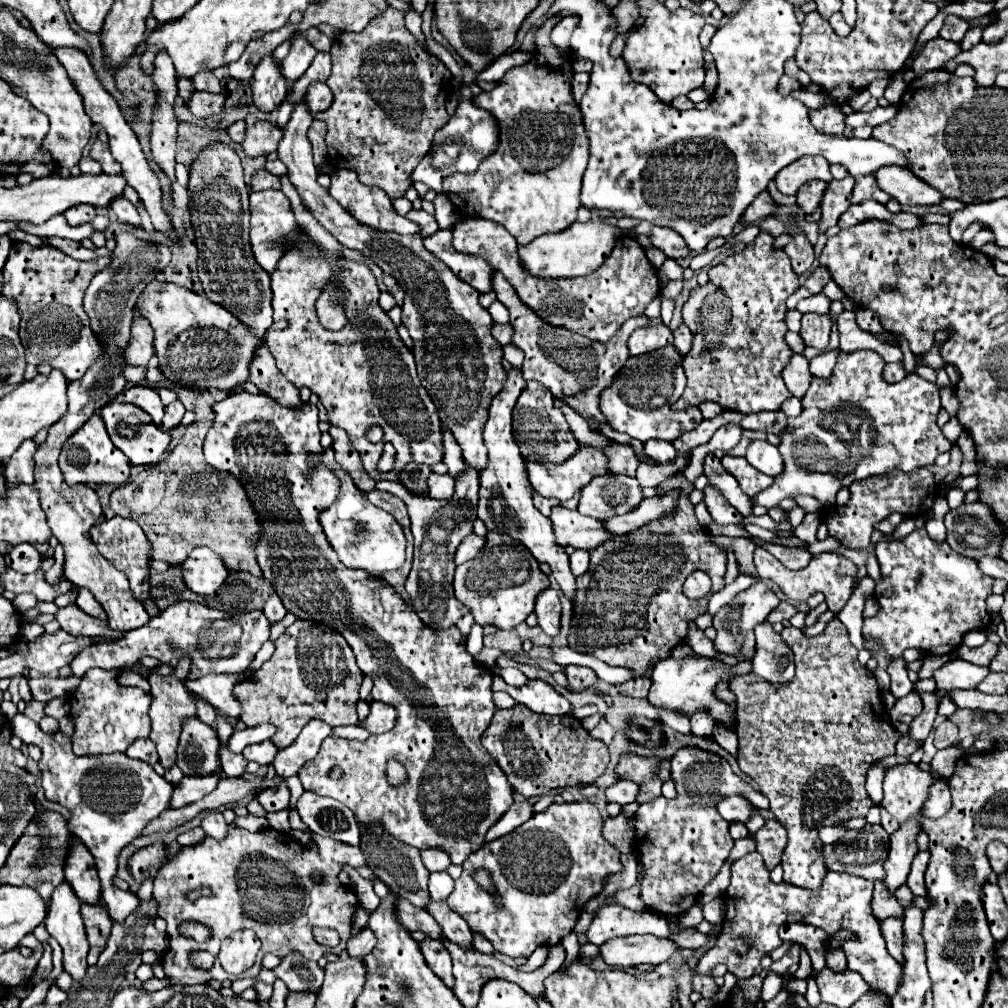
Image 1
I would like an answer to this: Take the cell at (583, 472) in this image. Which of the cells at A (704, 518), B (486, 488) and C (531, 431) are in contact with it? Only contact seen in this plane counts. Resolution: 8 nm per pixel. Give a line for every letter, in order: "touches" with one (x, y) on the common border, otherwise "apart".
A: apart
B: touches (527, 475)
C: touches (554, 464)

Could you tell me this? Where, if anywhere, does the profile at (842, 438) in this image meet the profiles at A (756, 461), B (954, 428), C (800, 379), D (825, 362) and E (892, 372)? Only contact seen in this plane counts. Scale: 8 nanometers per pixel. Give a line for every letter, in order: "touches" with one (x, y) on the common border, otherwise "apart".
A: touches (783, 462)
B: touches (944, 435)
C: touches (807, 389)
D: touches (831, 371)
E: touches (890, 382)

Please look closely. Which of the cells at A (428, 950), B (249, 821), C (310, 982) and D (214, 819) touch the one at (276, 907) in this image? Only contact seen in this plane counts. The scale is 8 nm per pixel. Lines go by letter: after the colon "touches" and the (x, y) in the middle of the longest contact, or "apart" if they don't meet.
A: apart
B: touches (249, 831)
C: touches (301, 954)
D: touches (217, 839)

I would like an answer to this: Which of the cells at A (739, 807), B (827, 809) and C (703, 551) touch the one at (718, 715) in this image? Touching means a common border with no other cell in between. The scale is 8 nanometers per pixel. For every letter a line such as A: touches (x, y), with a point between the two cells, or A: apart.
A: apart
B: touches (736, 713)
C: touches (655, 663)

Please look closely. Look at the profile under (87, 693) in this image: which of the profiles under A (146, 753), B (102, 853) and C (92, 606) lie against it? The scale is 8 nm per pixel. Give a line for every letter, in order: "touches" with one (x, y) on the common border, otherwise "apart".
A: touches (134, 741)
B: touches (92, 754)
C: apart

